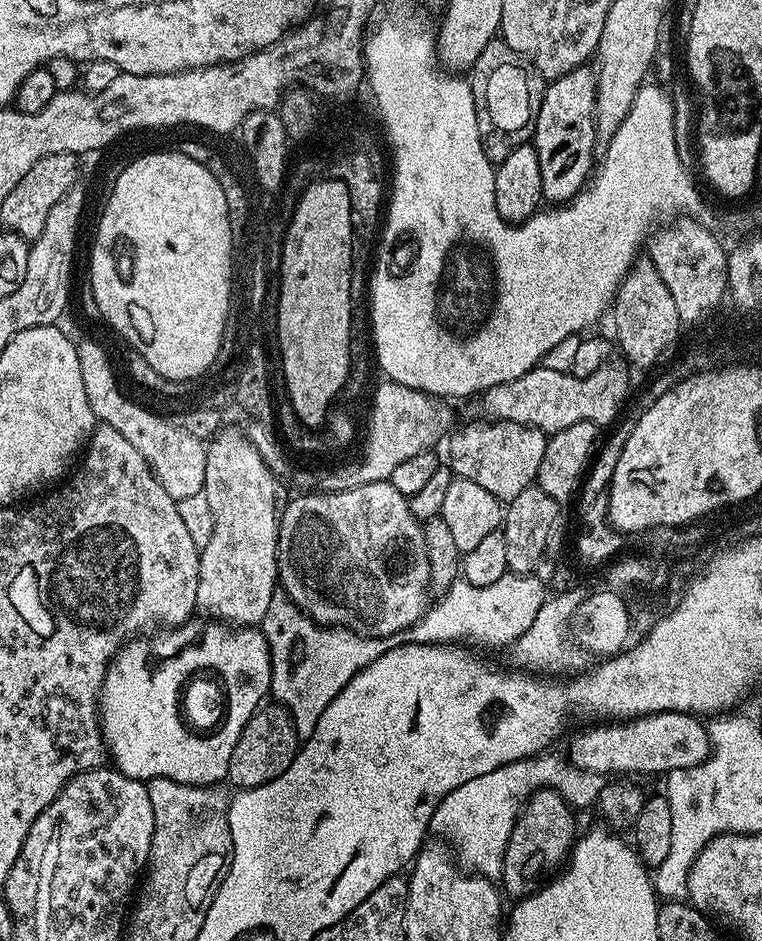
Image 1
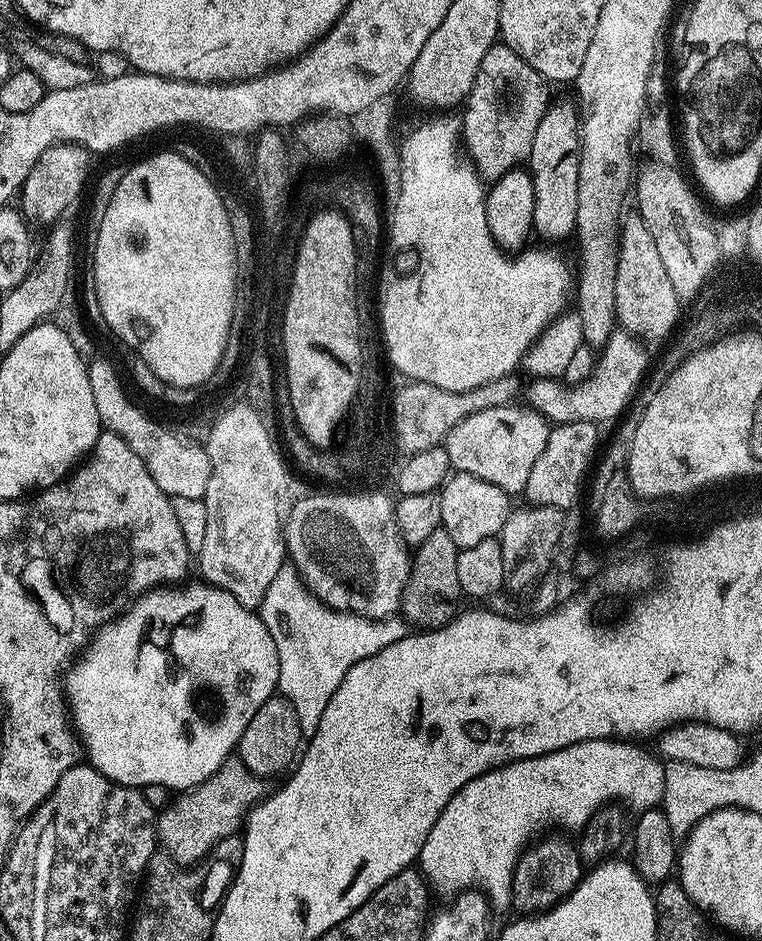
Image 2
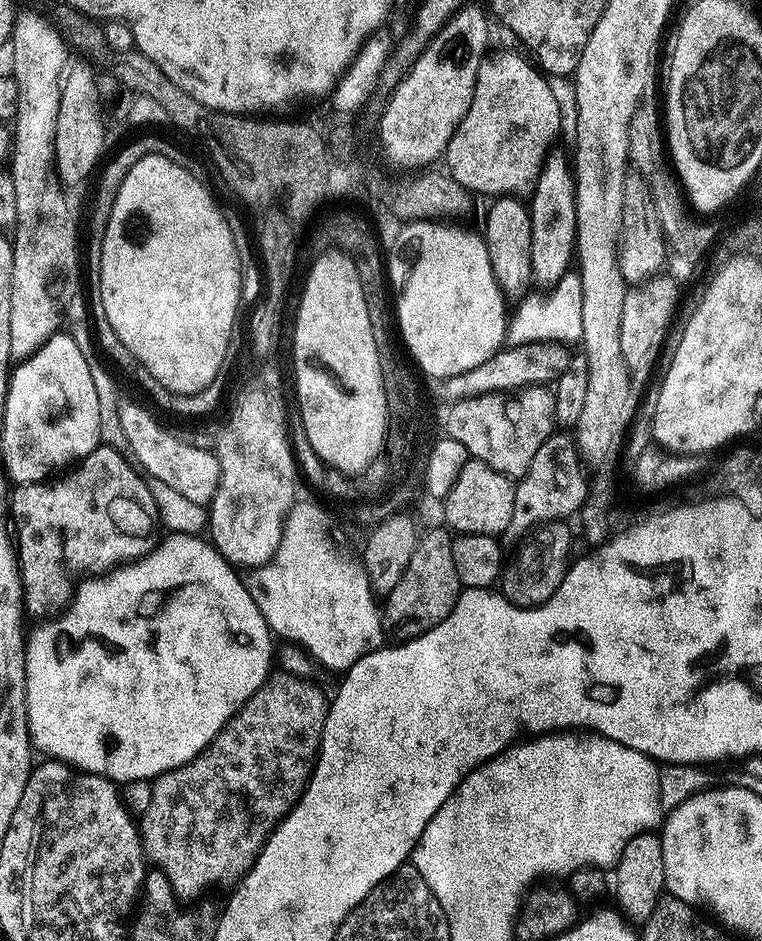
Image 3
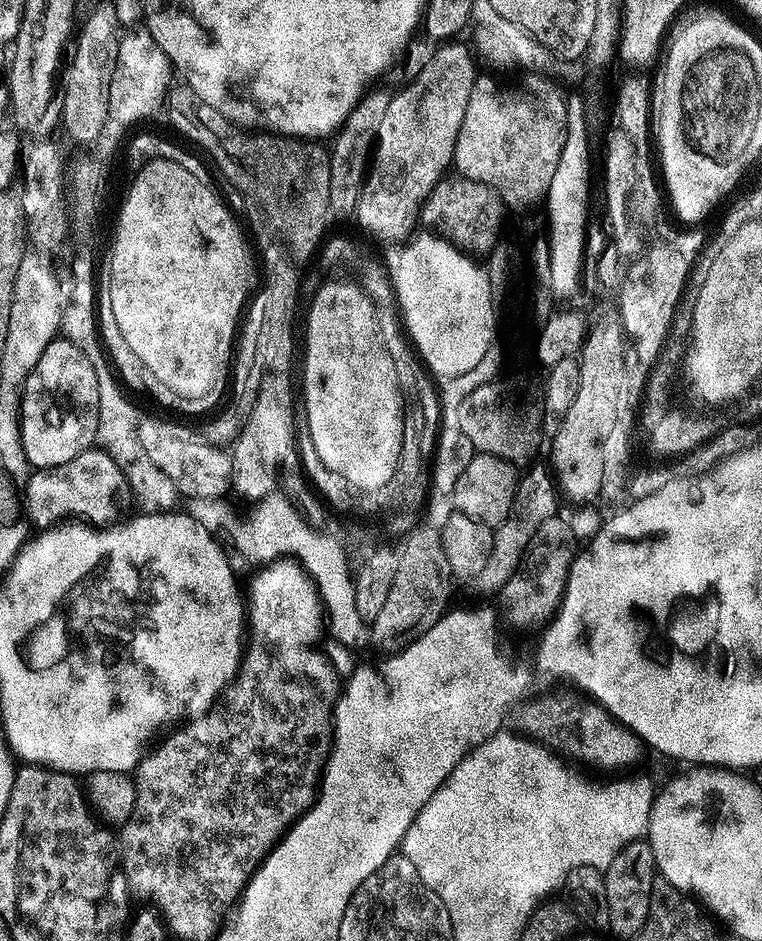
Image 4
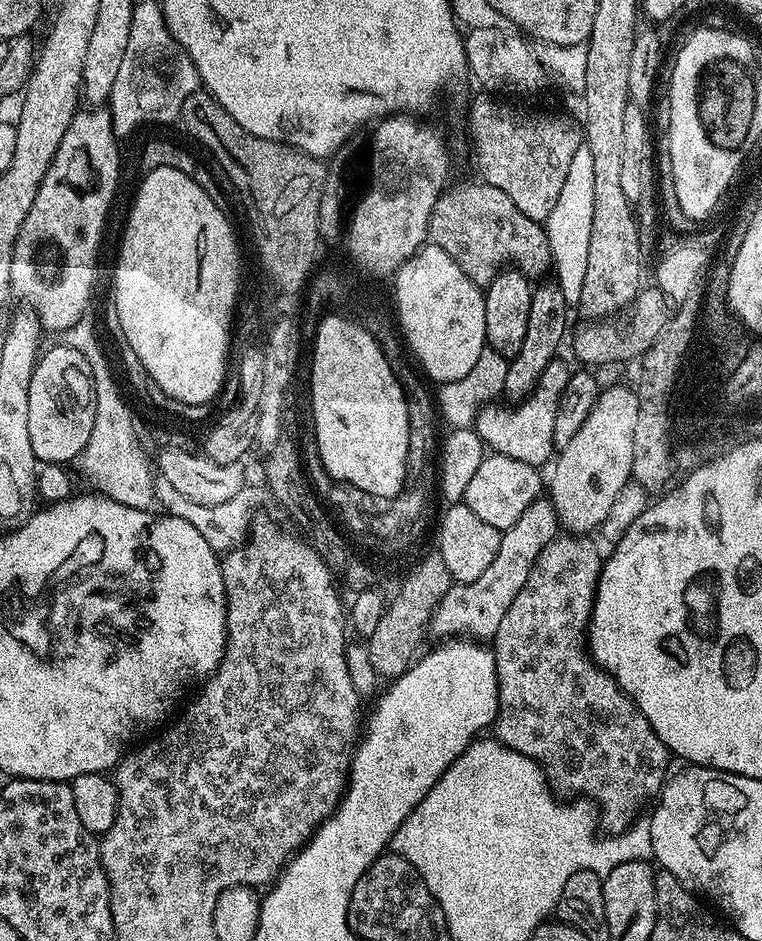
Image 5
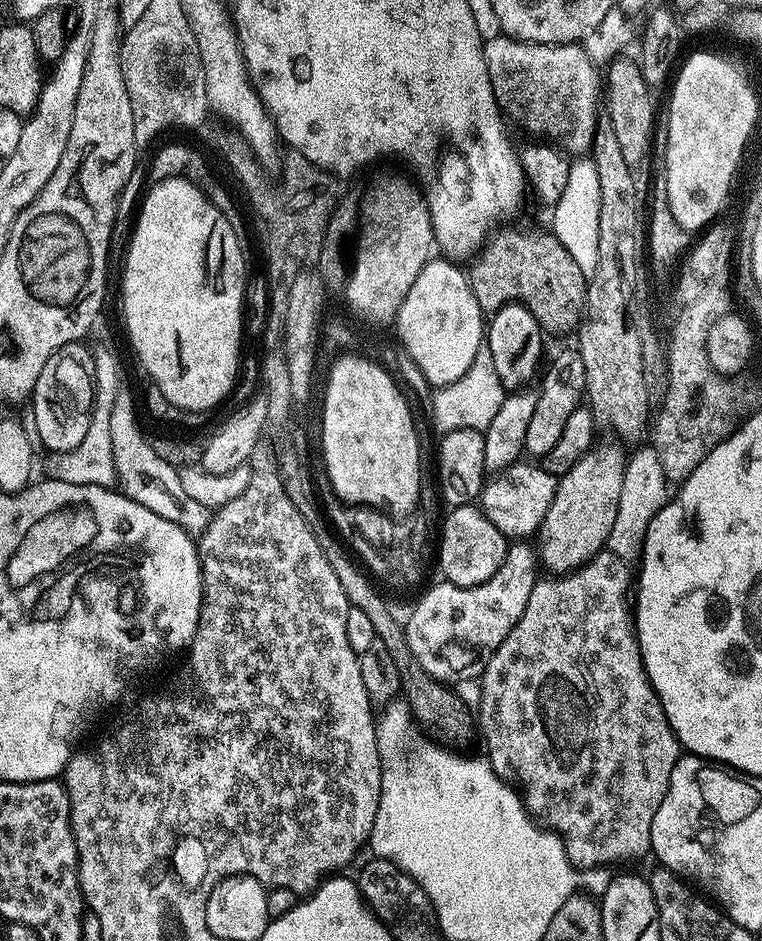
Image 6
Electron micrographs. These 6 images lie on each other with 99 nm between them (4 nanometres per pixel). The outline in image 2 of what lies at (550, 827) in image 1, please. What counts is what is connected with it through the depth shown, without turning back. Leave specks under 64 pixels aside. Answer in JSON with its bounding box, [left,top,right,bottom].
[511,840,586,917]

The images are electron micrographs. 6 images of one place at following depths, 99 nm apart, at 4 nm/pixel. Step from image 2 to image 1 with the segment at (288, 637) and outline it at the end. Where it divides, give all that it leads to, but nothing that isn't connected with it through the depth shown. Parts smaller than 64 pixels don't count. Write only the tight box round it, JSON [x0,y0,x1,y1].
[262,594,394,738]

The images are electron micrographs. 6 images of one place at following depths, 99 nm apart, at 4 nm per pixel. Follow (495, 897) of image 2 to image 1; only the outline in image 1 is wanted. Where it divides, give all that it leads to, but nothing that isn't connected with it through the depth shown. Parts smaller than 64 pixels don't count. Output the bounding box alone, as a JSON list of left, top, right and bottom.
[431,754,606,881]

